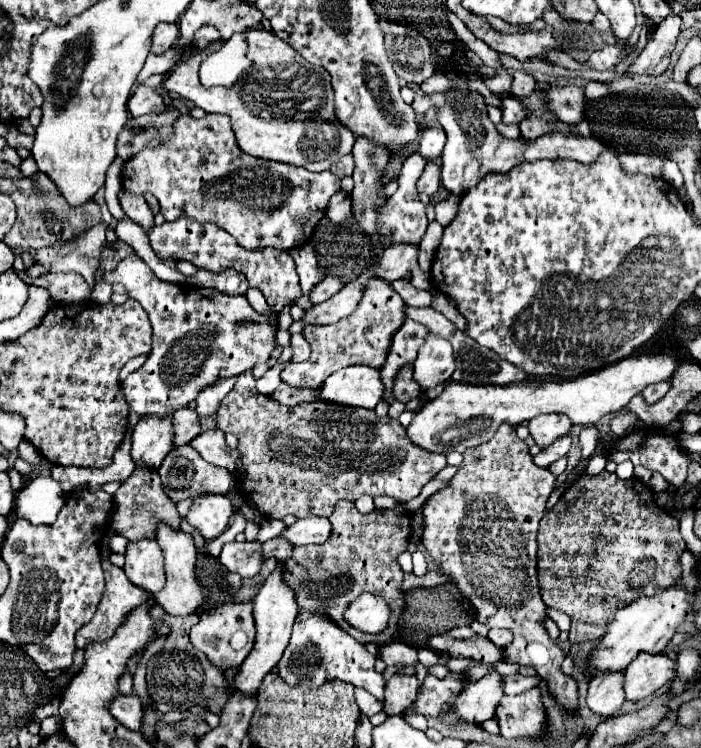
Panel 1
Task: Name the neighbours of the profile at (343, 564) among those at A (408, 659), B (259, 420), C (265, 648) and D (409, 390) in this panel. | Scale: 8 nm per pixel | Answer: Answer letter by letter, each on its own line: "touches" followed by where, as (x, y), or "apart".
A: touches (390, 642)
B: touches (336, 502)
C: touches (289, 587)
D: apart

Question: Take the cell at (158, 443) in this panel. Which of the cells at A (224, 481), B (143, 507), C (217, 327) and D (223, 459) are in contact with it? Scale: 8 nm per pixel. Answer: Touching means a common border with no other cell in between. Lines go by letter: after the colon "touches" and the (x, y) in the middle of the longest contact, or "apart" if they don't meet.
A: touches (164, 458)
B: touches (147, 467)
C: touches (157, 415)
D: apart

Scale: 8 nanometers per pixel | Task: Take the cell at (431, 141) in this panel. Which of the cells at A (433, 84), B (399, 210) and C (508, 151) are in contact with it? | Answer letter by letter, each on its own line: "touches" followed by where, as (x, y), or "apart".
A: apart
B: touches (421, 155)
C: touches (445, 141)

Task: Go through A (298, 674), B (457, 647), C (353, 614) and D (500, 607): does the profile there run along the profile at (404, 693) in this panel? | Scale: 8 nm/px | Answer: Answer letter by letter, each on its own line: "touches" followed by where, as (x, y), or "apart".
A: touches (384, 692)
B: apart
C: apart
D: apart

